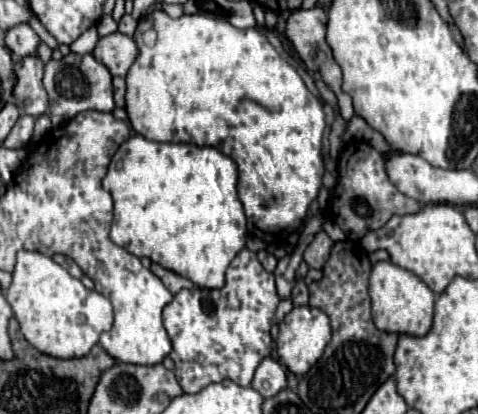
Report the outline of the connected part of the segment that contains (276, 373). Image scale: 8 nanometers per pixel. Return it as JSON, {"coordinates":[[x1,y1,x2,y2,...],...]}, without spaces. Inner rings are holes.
{"coordinates":[[265,358,255,372,255,378,253,378,251,386,257,392,261,392,265,398,273,398,275,394,279,394,281,390,287,388,285,370,281,368,281,364,277,360]]}

